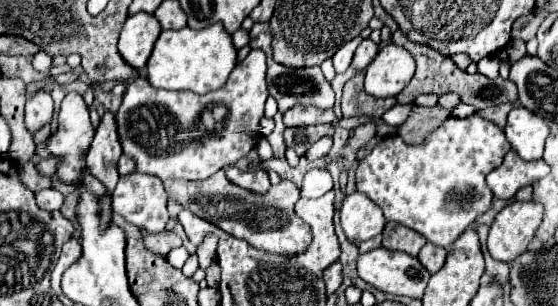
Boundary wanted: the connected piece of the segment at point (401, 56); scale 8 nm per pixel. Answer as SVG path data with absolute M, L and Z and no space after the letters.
M394 43L380 49L374 61L366 67L364 89L374 97L394 97L414 75L412 55Z

